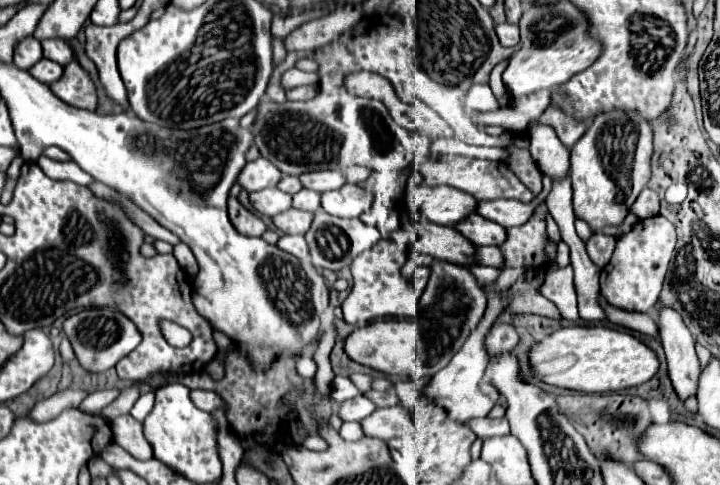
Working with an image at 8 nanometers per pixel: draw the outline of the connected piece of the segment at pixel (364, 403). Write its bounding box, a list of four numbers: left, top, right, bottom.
[339,396,377,422]

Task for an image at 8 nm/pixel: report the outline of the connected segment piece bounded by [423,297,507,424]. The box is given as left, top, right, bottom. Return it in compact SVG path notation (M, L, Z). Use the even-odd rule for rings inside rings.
M488 298L485 314L477 327L469 334L469 340L465 340L465 344L457 350L457 354L453 354L449 364L443 370L439 370L423 390L435 404L441 404L447 410L449 418L453 418L455 422L467 424L471 418L485 418L491 412L491 408L495 406L495 402L489 400L479 390L479 380L483 378L485 366L489 362L489 354L485 354L483 340L487 338L490 328L497 317L504 311L505 306L507 306L505 298Z

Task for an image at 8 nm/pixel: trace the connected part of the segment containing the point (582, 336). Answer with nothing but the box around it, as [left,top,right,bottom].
[529,326,659,392]

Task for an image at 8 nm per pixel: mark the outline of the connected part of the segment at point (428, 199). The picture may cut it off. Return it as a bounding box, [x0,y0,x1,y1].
[413,186,477,226]

